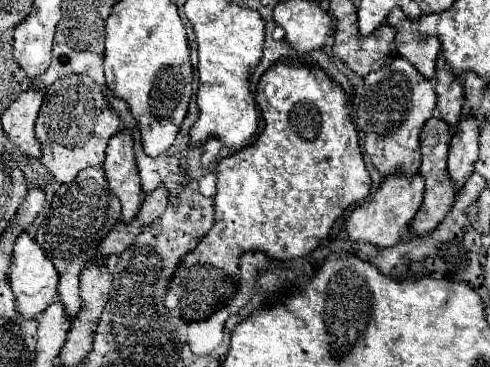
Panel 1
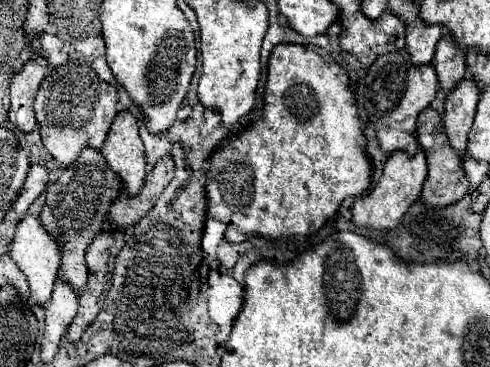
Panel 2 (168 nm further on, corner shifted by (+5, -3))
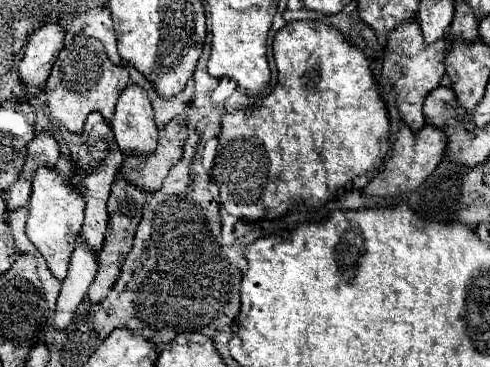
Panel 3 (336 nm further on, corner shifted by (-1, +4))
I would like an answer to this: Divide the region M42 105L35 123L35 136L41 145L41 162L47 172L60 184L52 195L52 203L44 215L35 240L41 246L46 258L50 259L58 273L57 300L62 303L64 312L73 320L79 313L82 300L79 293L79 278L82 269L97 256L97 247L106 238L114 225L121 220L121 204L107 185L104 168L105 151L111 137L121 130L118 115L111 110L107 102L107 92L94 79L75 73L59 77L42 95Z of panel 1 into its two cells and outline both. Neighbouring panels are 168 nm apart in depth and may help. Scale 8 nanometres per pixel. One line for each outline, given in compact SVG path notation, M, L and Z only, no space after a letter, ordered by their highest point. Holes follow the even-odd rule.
M75 73L59 77L42 95L42 105L35 123L35 136L41 145L41 162L47 172L59 184L70 184L83 169L101 168L105 160L105 151L111 137L121 130L118 115L111 110L107 102L107 92L94 79Z
M104 168L83 169L70 184L60 184L41 220L35 240L56 268L59 276L57 300L73 320L82 306L79 293L80 273L97 256L97 247L121 220L121 204L113 190L108 188Z

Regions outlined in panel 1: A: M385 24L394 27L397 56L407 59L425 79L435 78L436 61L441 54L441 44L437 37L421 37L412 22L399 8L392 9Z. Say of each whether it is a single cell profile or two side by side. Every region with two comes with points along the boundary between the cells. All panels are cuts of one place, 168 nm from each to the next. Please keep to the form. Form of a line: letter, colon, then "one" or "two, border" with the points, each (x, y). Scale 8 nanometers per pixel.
A: one

